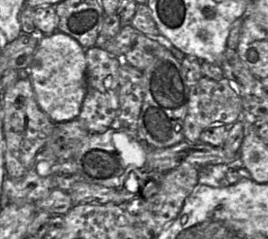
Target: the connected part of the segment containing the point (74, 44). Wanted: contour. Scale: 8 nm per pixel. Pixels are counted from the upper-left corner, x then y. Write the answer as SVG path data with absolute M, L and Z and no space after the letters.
M58 30L52 34L39 35L38 45L29 66L29 79L40 109L54 123L76 119L86 95L85 48L73 37Z

